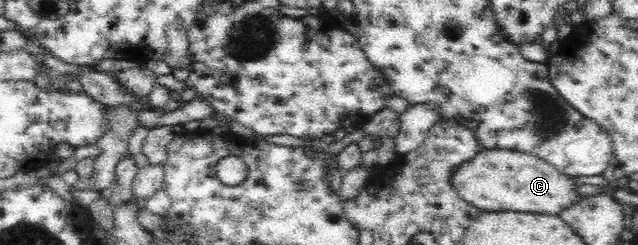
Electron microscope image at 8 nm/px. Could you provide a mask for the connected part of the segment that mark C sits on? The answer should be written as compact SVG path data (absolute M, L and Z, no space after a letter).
M486 149L476 153L476 157L456 169L452 175L452 186L454 190L464 198L464 201L476 206L482 212L507 212L538 213L540 215L558 215L558 217L569 208L572 208L580 199L578 194L580 182L576 178L560 173L555 167L534 155L518 153L508 149Z

